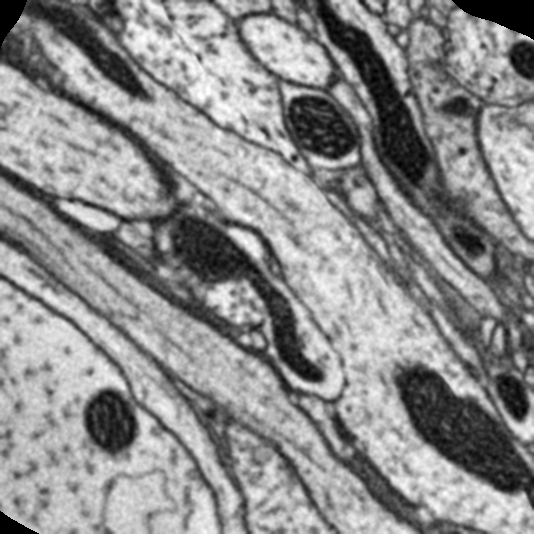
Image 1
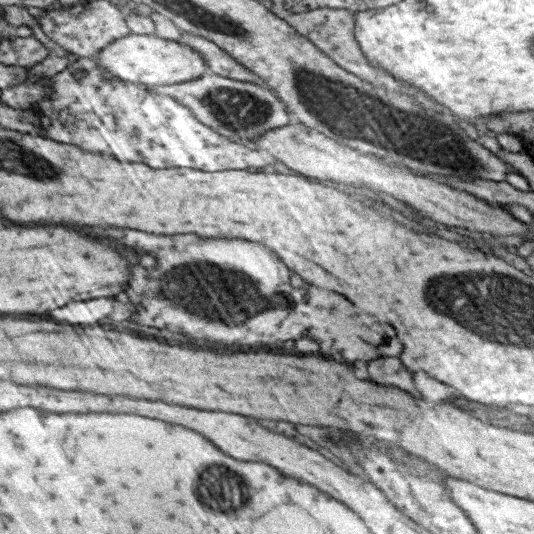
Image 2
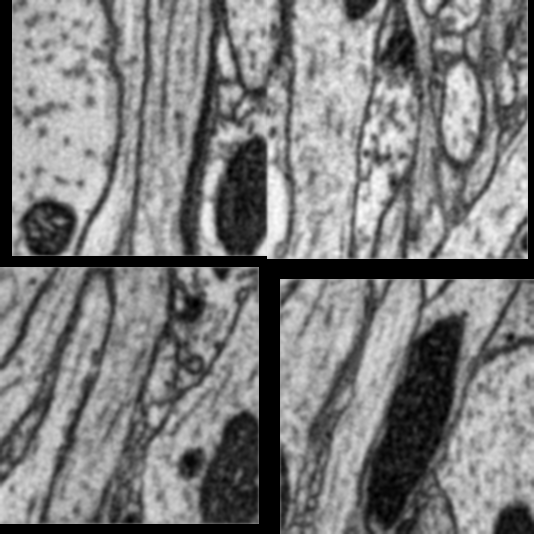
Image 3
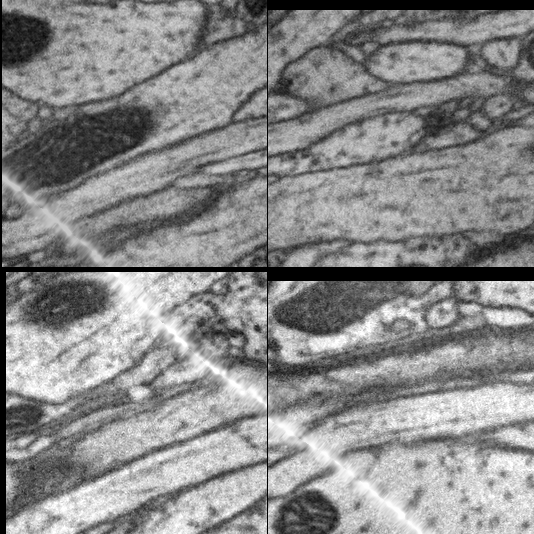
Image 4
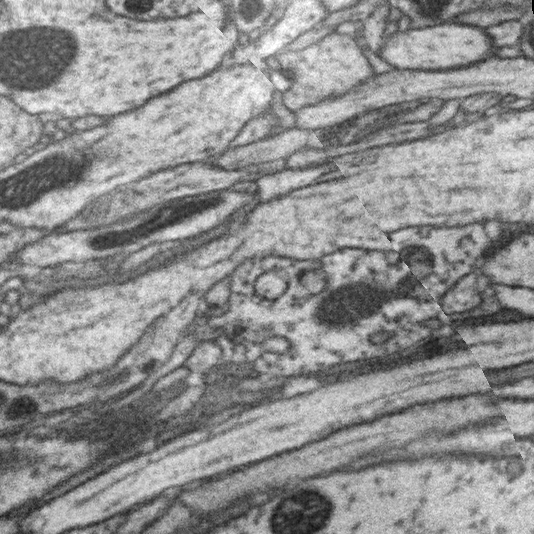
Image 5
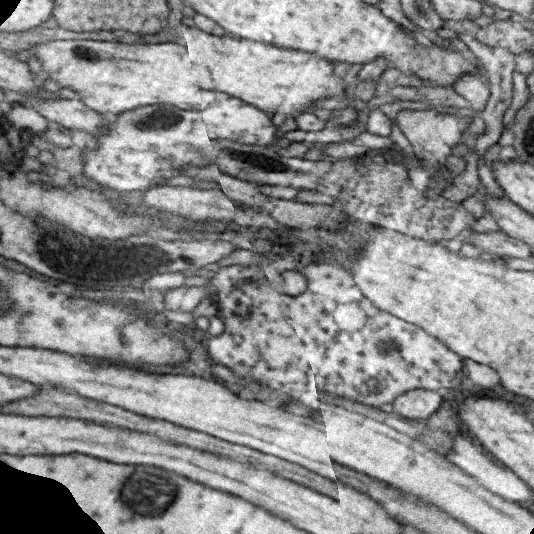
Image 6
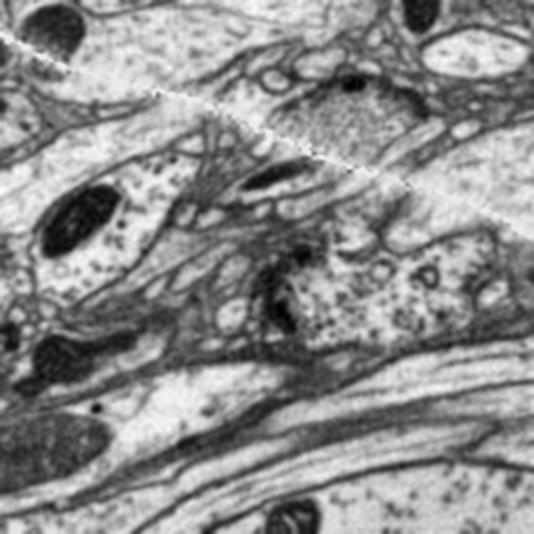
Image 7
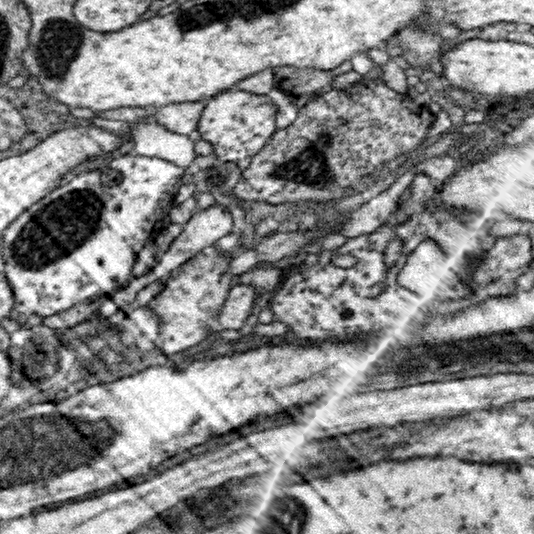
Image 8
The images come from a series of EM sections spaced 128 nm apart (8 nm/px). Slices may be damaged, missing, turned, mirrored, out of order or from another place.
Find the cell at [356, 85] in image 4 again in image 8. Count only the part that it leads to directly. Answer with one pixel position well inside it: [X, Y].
[299, 81]

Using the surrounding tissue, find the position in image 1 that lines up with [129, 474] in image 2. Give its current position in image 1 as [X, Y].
[39, 371]

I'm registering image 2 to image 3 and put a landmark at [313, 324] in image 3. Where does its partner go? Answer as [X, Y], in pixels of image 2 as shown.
[313, 234]

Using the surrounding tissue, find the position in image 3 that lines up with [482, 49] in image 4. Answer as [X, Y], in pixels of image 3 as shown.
[471, 28]

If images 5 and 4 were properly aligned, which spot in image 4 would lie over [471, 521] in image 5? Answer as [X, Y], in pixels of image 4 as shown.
[459, 519]

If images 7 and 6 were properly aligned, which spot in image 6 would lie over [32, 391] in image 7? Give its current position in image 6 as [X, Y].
[3, 238]

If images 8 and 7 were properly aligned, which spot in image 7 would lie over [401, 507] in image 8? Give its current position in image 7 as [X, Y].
[405, 517]

